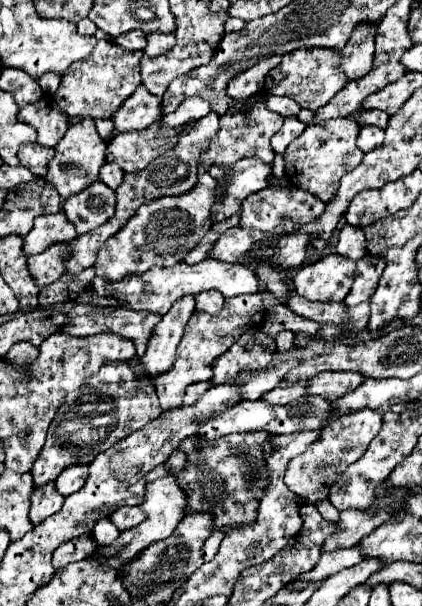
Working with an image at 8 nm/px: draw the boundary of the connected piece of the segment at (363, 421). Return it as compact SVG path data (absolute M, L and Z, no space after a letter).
M361 409L359 413L343 415L337 423L329 423L323 429L319 441L311 443L305 453L291 459L285 473L287 487L295 495L303 497L307 503L317 503L327 499L331 485L339 481L341 473L345 473L345 467L355 463L367 451L367 445L379 433L379 429L381 429L381 415L375 413L373 409Z

